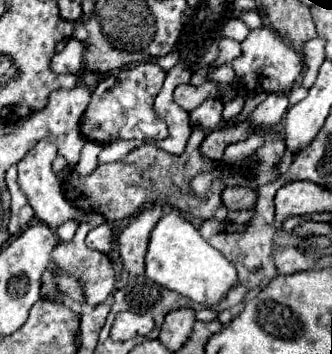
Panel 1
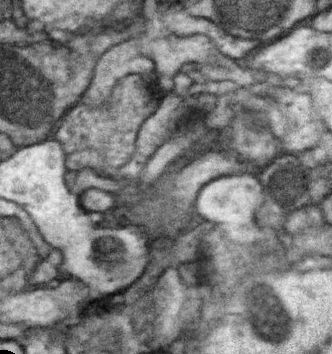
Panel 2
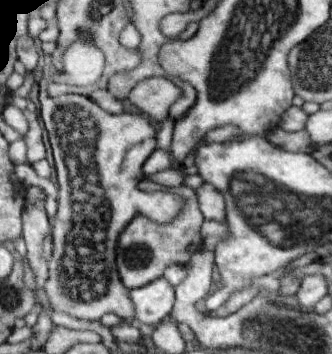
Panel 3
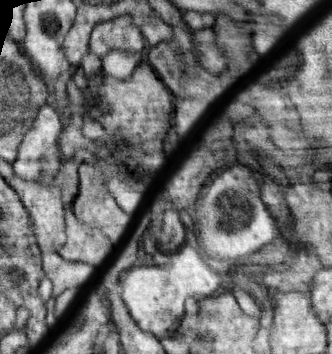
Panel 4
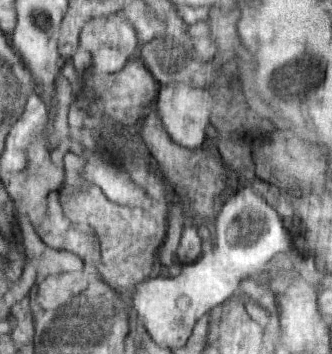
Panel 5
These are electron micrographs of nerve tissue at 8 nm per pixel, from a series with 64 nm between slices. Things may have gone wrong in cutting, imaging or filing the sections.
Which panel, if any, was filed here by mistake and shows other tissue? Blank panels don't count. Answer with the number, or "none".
3

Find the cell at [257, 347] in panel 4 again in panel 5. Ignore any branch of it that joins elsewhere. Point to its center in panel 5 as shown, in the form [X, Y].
[271, 333]

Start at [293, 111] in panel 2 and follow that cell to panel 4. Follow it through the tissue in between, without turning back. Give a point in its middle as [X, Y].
[120, 33]

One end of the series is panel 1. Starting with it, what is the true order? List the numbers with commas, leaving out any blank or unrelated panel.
1, 2, 5, 4

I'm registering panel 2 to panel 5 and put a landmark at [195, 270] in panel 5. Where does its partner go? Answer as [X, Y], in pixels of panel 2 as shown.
[72, 205]

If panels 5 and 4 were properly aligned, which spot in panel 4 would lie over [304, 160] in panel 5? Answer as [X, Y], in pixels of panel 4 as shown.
[290, 149]

